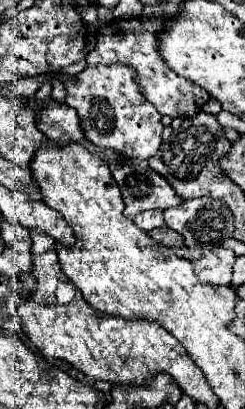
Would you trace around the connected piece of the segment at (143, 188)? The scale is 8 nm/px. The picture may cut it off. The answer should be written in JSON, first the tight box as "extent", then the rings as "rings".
{"extent":[112,161,182,219],"rings":[[[146,161],[138,165],[122,165],[112,171],[116,179],[122,199],[124,199],[124,215],[134,219],[140,211],[148,209],[168,209],[178,205],[182,199],[174,193],[168,181],[152,171]]]}

